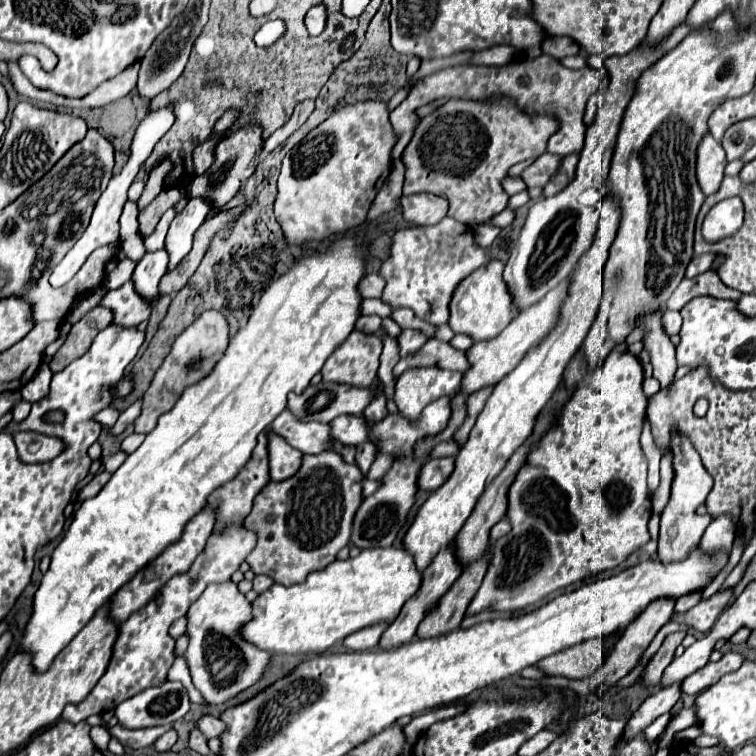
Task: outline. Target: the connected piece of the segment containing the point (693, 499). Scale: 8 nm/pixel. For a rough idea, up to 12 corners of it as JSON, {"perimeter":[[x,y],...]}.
{"perimeter":[[675,433],[675,479],[661,513],[659,559],[683,559],[709,523],[695,511],[713,477]]}

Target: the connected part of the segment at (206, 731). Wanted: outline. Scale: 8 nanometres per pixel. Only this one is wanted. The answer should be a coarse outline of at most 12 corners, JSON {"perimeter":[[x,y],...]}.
{"perimeter":[[203,715],[197,727],[207,739],[225,729],[219,717]]}

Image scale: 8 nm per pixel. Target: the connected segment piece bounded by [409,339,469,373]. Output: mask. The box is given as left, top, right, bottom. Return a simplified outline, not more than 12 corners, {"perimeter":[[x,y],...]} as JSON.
{"perimeter":[[429,339],[409,367],[431,363],[457,369],[469,369],[465,353],[449,343]]}

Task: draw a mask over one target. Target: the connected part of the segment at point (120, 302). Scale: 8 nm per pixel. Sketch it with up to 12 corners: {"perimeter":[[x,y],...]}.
{"perimeter":[[133,281],[107,291],[99,303],[113,323],[135,327],[151,303],[135,295]]}

